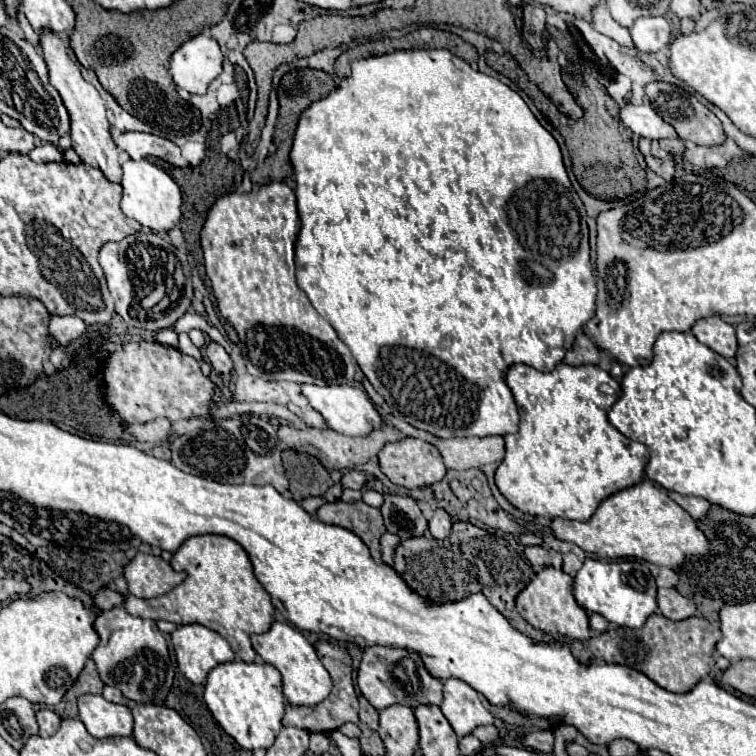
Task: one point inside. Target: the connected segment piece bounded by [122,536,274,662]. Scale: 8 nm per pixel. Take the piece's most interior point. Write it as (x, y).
(228, 599)

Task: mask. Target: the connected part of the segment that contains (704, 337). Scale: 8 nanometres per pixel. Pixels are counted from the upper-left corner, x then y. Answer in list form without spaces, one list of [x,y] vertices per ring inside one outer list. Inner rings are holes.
[[[710,316],[710,318],[700,318],[694,322],[692,326],[692,334],[708,348],[712,348],[714,352],[722,354],[726,360],[736,356],[736,334],[734,334],[734,326],[726,324],[722,318],[718,316]]]

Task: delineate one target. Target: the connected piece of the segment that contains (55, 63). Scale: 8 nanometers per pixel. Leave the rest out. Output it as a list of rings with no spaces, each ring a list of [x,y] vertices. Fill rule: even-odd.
[[[40,30],[40,50],[42,56],[46,60],[48,66],[48,76],[50,76],[50,84],[58,90],[68,114],[70,114],[70,140],[72,140],[72,148],[76,150],[76,154],[80,156],[80,160],[88,166],[94,166],[98,170],[102,170],[102,174],[110,180],[110,182],[120,182],[122,180],[122,168],[118,162],[118,146],[112,142],[110,136],[110,122],[106,118],[106,106],[98,94],[98,90],[84,82],[80,68],[68,58],[66,54],[66,46],[64,42],[54,36],[54,32],[50,30]]]

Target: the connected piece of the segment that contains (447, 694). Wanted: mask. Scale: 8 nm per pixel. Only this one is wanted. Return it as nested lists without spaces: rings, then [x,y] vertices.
[[[458,678],[444,682],[444,702],[440,710],[460,738],[470,734],[476,726],[494,724],[494,716],[484,708],[480,694]]]

